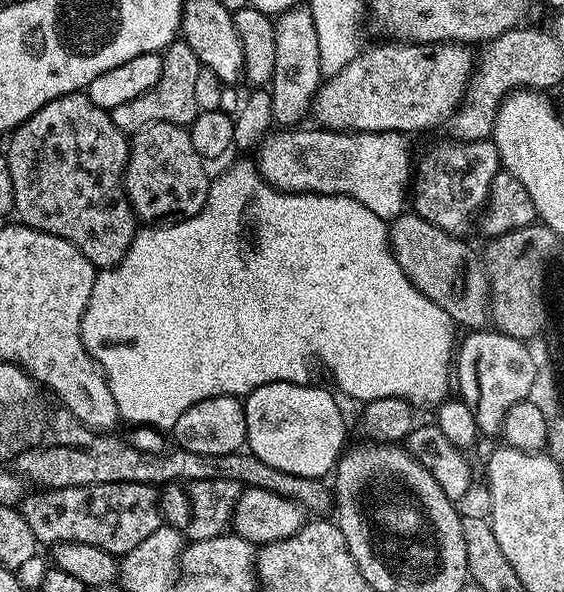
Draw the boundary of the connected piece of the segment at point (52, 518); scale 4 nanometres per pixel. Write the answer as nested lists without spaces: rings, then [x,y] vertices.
[[[137,481],[106,482],[97,485],[45,488],[40,493],[29,492],[18,508],[30,523],[37,542],[51,547],[60,541],[90,543],[102,551],[123,555],[134,551],[146,535],[154,535],[162,524],[157,486]]]

